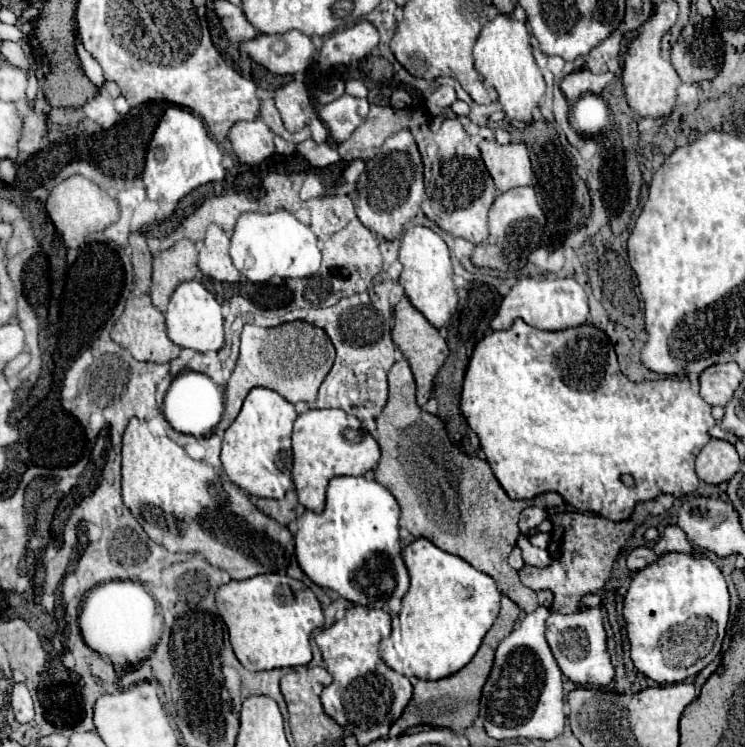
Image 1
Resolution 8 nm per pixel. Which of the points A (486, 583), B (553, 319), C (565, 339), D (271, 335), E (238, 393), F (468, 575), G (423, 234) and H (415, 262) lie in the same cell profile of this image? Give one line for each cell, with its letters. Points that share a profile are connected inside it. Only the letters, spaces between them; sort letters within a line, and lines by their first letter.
A F
B
C
D E
G H

